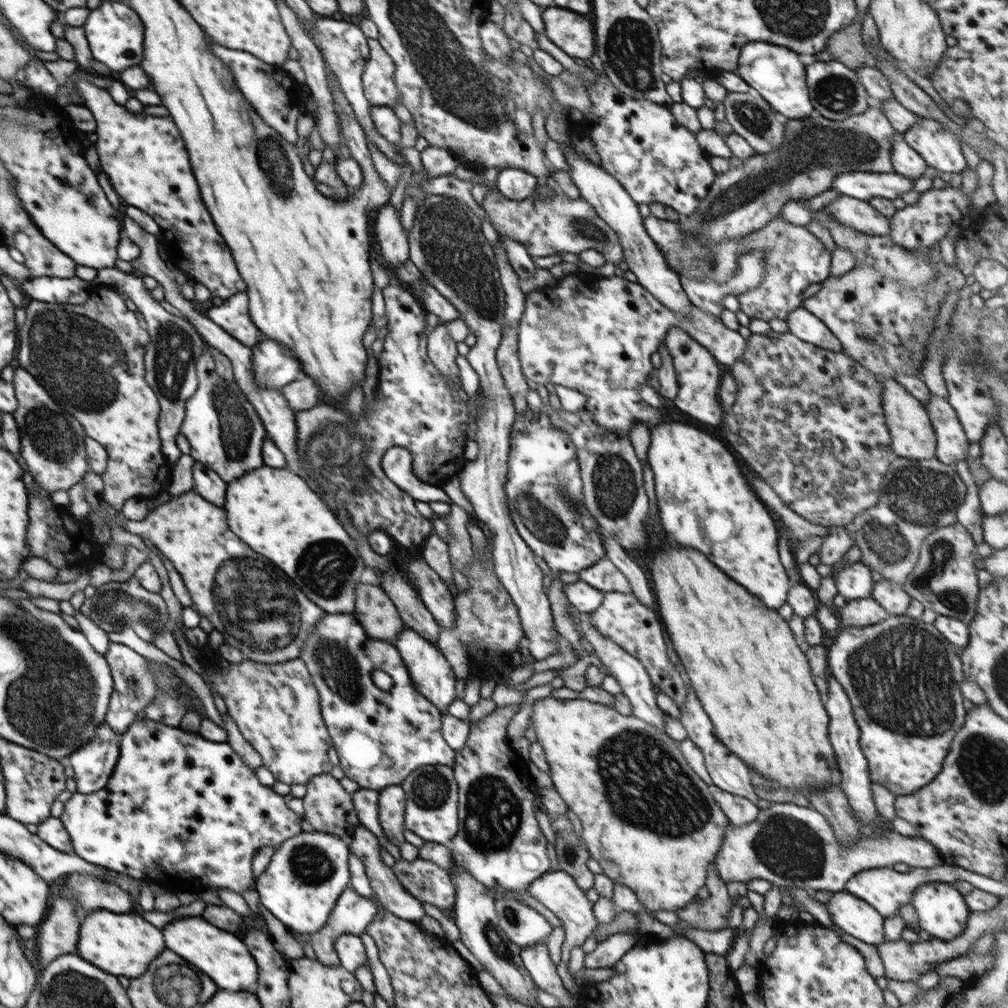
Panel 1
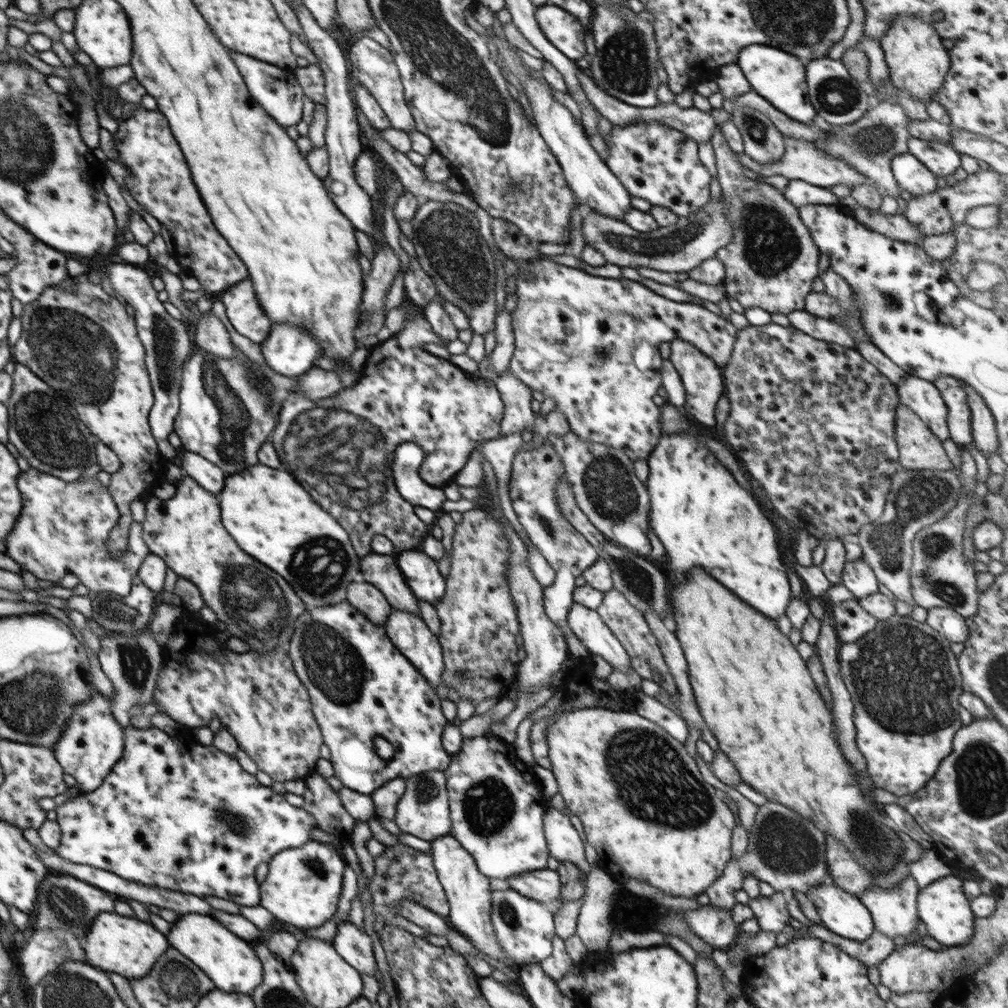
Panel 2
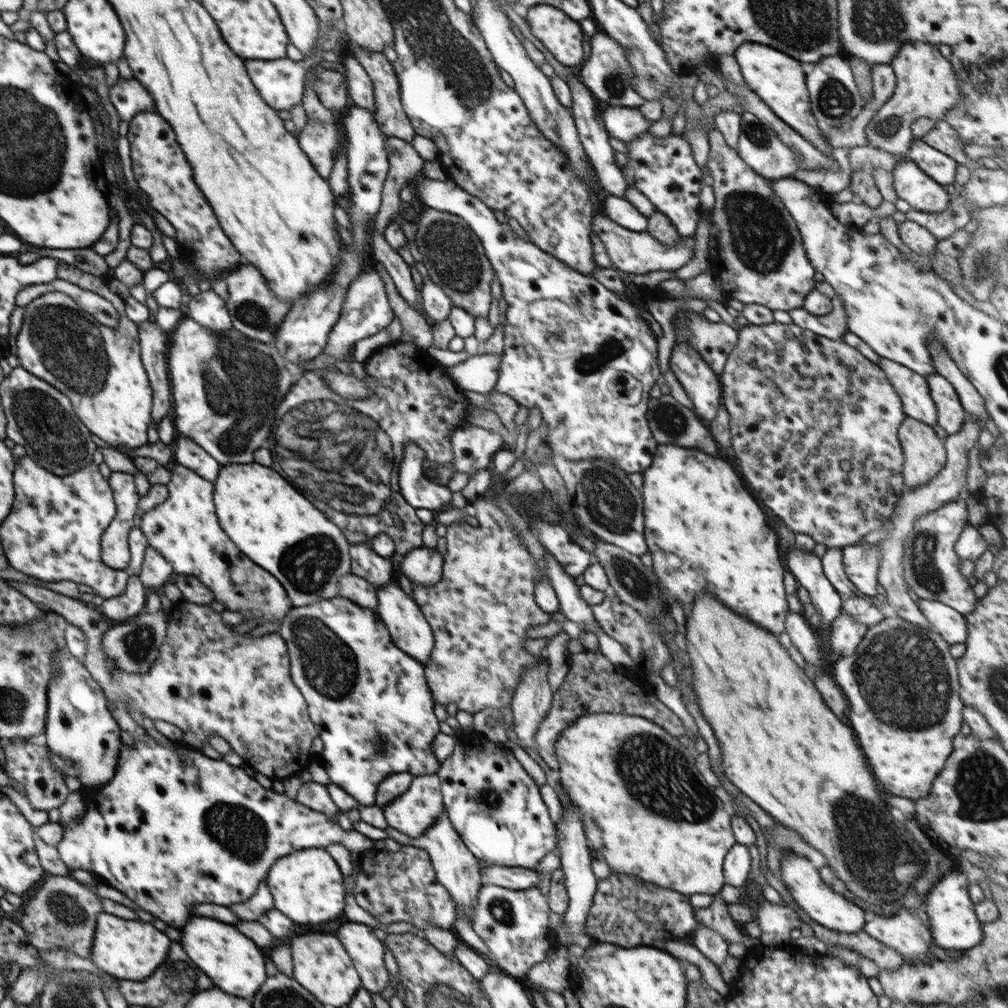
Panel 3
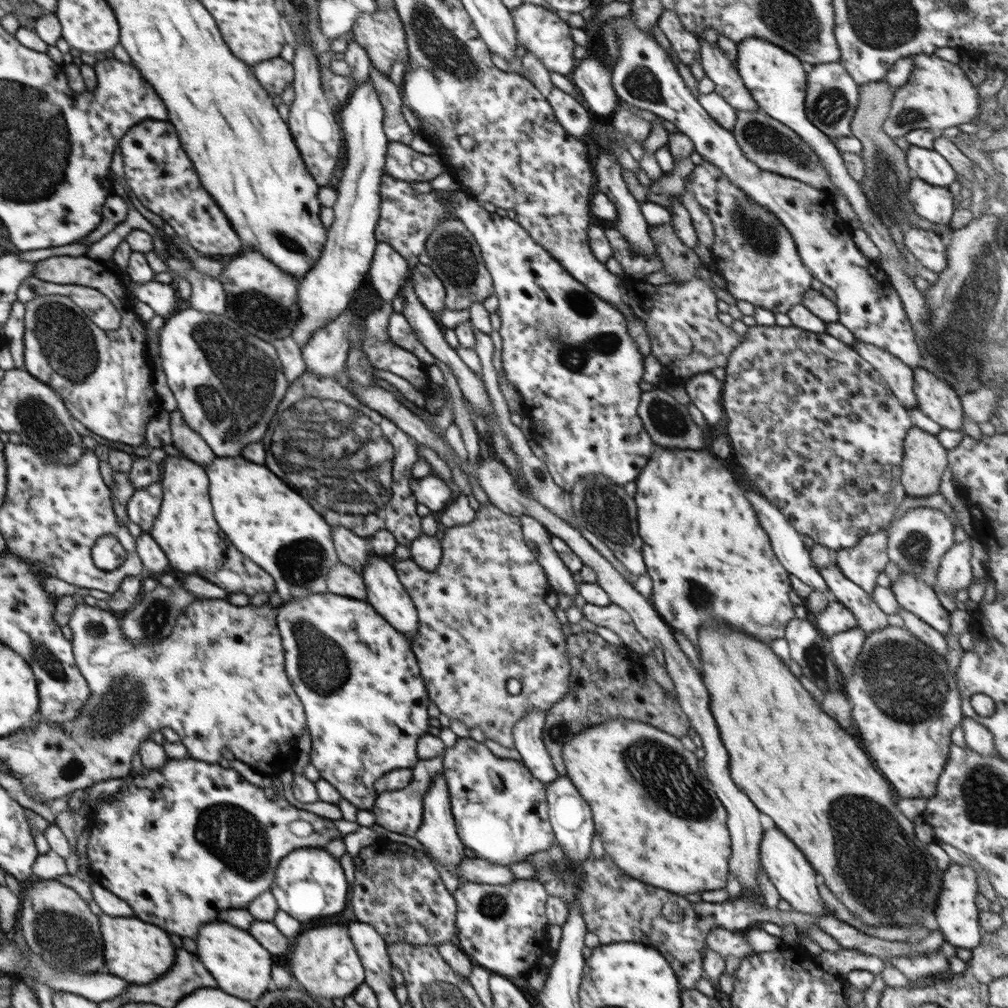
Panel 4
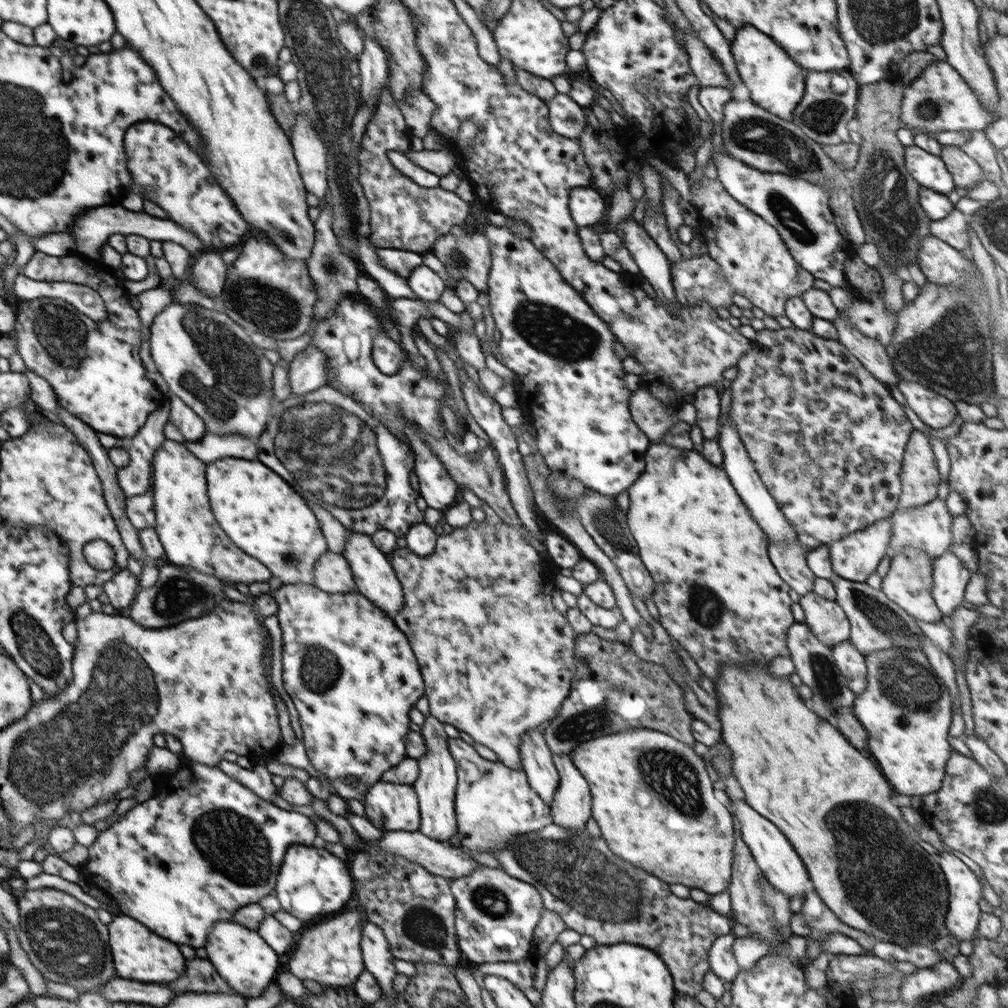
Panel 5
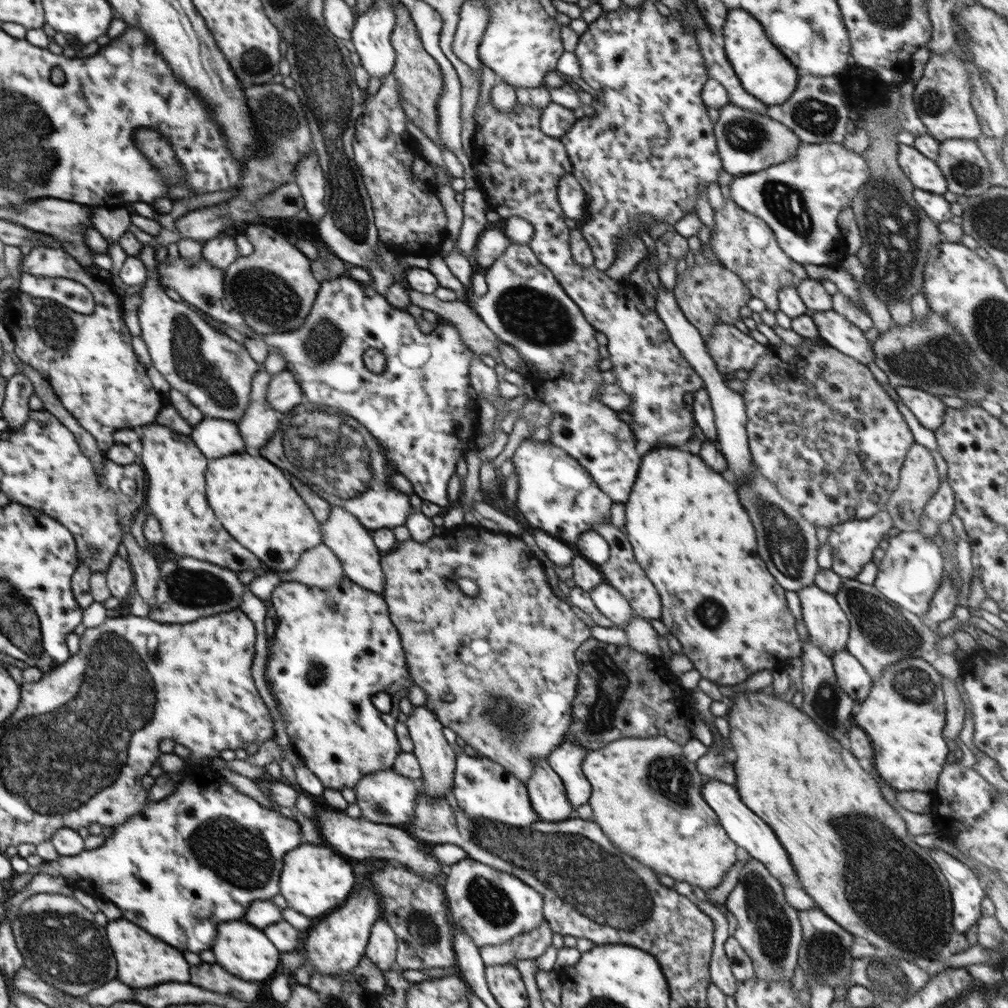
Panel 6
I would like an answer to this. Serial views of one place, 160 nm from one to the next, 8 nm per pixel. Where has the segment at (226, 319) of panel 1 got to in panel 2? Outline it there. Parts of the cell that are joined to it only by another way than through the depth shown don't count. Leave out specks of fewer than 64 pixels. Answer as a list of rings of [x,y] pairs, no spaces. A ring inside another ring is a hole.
[[[249,278],[222,292],[220,300],[225,304],[226,318],[236,331],[253,343],[260,344],[266,340],[273,322],[257,302],[253,282]]]

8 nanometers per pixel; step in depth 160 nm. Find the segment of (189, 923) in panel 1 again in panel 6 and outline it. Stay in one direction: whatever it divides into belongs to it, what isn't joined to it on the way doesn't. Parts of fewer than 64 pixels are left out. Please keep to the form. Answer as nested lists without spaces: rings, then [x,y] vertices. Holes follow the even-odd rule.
[[[240,920],[222,922],[216,928],[218,928],[218,934],[216,934],[212,952],[216,956],[216,964],[220,964],[224,970],[234,974],[236,978],[250,980],[250,982],[266,980],[270,974],[276,972],[276,968],[280,964],[280,954],[274,948],[274,944],[258,928],[244,924]]]

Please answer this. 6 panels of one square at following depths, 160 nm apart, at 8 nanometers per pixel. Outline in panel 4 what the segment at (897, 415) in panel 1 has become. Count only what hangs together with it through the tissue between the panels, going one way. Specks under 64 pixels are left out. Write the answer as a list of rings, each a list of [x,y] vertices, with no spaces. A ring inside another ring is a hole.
[[[912,424],[908,429],[904,439],[904,454],[901,464],[901,484],[904,486],[905,493],[912,500],[925,503],[928,498],[939,492],[942,474],[948,469],[949,462],[947,449],[942,446],[938,437],[917,425]]]

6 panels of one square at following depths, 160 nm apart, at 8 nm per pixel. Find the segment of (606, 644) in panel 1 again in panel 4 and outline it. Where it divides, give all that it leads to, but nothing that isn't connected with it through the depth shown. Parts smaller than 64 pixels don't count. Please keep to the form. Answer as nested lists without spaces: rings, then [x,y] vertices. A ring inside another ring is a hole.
[[[520,516],[523,530],[523,537],[525,543],[533,549],[536,560],[540,563],[546,578],[548,579],[549,586],[552,588],[552,591],[562,592],[566,596],[571,596],[573,599],[576,594],[578,594],[578,585],[572,577],[573,572],[562,562],[562,559],[558,556],[558,553],[554,550],[554,547],[551,543],[552,534],[549,530],[536,518],[531,516]]]

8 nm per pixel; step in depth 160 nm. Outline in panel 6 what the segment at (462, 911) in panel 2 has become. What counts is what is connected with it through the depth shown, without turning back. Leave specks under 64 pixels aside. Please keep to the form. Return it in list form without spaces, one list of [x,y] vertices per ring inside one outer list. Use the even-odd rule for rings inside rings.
[[[414,706],[412,715],[406,720],[407,729],[414,743],[414,754],[421,768],[421,778],[418,783],[419,792],[426,796],[446,796],[448,790],[453,788],[455,777],[456,753],[454,747],[444,736],[445,727],[437,716],[424,706]]]

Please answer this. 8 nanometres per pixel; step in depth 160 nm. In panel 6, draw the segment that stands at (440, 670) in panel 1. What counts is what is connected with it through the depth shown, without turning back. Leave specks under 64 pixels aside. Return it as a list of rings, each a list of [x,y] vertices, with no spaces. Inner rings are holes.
[[[336,504],[330,506],[328,520],[320,524],[322,542],[340,559],[346,577],[363,589],[382,595],[385,591],[386,577],[382,570],[380,550],[373,541],[372,532],[341,506]]]

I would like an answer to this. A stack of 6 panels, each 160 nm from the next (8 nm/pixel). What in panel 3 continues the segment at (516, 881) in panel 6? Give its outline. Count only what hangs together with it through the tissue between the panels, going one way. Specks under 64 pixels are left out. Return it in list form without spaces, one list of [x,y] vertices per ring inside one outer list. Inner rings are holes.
[[[483,885],[478,890],[478,905],[473,909],[473,930],[490,950],[490,957],[481,955],[505,975],[526,976],[528,970],[545,960],[555,944],[548,919],[551,909],[547,897],[537,887],[518,891]]]

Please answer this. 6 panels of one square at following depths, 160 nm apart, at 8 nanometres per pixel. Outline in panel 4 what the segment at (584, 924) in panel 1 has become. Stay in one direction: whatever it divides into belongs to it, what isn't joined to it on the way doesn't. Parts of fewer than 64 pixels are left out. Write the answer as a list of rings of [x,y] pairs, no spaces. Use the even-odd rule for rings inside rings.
[[[464,856],[458,865],[460,878],[479,884],[510,885],[516,876],[508,866],[496,865],[480,858],[467,858]]]

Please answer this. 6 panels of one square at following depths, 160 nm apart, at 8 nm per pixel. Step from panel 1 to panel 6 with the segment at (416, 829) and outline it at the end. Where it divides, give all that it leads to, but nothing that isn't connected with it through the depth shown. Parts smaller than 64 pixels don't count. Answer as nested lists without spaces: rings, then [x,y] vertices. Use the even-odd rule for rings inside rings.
[[[388,768],[380,772],[373,772],[363,776],[354,788],[357,804],[361,808],[362,817],[375,824],[401,826],[410,825],[416,816],[418,783],[410,778],[398,774],[396,770]]]

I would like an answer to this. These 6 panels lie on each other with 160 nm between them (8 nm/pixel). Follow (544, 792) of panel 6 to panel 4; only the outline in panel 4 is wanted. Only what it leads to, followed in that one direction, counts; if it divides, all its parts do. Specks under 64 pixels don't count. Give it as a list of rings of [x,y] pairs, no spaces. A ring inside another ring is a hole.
[[[540,709],[526,711],[525,715],[512,728],[513,741],[515,744],[513,748],[516,748],[521,754],[524,766],[534,775],[534,778],[537,778],[545,785],[551,783],[559,776],[543,741],[543,728],[546,722],[546,713],[547,711],[541,711]]]

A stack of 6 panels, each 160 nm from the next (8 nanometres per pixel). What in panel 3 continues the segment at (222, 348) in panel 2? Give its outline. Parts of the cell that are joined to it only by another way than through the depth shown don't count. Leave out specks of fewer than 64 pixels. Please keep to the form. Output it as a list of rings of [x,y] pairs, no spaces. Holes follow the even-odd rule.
[[[208,288],[201,290],[200,294],[191,299],[185,305],[185,309],[188,309],[190,318],[204,328],[212,328],[213,332],[223,332],[233,326],[224,301]]]

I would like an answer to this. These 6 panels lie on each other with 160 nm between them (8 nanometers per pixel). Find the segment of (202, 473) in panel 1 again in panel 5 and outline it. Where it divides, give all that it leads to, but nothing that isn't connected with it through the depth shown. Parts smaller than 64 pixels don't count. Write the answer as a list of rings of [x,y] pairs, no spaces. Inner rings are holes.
[[[170,394],[169,420],[180,430],[185,441],[198,442],[205,435],[204,421],[181,398]]]

